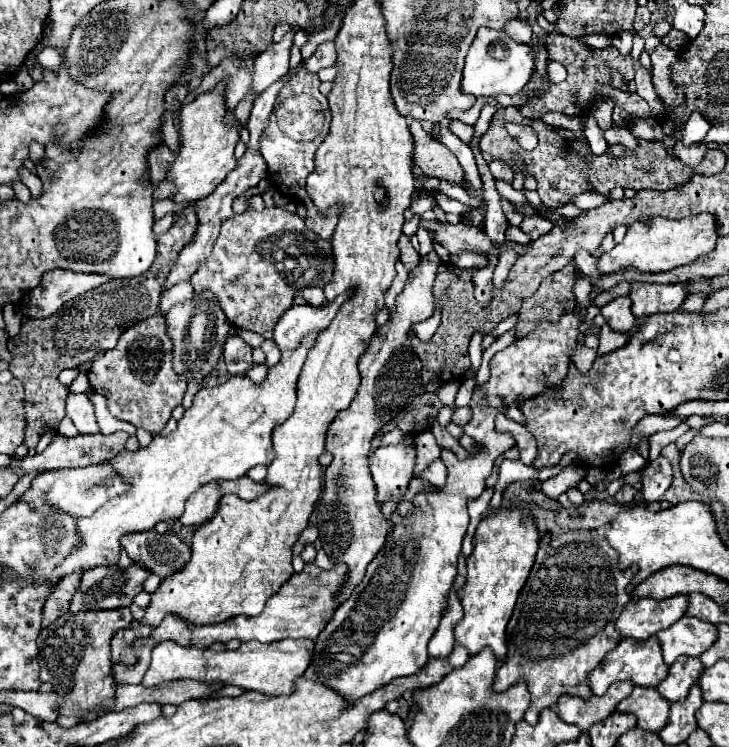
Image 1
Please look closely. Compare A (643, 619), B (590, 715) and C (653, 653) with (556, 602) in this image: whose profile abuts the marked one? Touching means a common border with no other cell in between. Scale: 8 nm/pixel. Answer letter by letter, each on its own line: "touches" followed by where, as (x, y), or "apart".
A: touches (618, 617)
B: touches (572, 695)
C: touches (599, 665)

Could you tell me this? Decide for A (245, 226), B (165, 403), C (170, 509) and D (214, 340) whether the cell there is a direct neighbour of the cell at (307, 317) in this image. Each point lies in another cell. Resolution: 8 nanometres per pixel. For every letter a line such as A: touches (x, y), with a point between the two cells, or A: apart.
A: touches (279, 319)
B: apart
C: touches (299, 343)
D: apart

